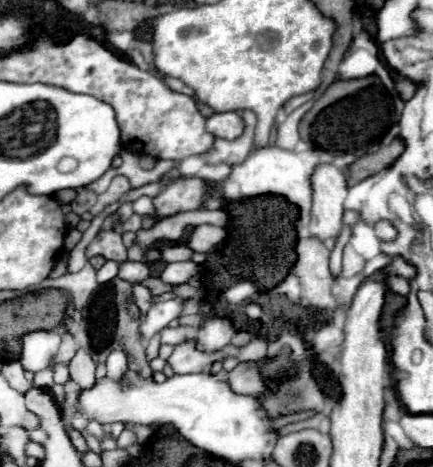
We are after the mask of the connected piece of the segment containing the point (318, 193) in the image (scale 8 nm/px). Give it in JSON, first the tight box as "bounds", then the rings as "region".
{"bounds":[310,163,348,243],"region":[[[326,163],[314,171],[312,177],[312,223],[310,233],[316,239],[326,243],[336,241],[342,231],[342,215],[344,215],[344,201],[348,195],[348,179],[346,173],[336,169],[334,165]]]}

